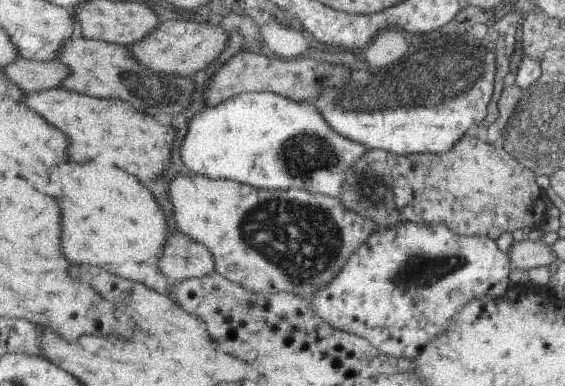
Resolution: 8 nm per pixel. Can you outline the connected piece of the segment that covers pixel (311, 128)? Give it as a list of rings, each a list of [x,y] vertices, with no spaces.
[[[273,92],[237,94],[215,108],[202,109],[187,123],[189,129],[179,148],[179,154],[188,174],[203,175],[213,180],[236,180],[255,188],[300,188],[335,198],[344,188],[347,168],[369,150],[363,144],[333,132],[333,128],[321,118],[319,110],[312,104],[293,101]]]

